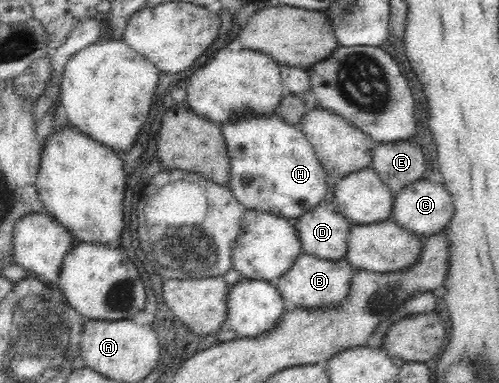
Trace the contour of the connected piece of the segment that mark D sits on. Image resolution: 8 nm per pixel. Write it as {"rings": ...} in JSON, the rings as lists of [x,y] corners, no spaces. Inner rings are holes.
{"rings":[[[323,202],[293,220],[293,227],[301,241],[302,251],[329,260],[339,260],[345,257],[345,238],[349,234],[350,225],[350,220]]]}

